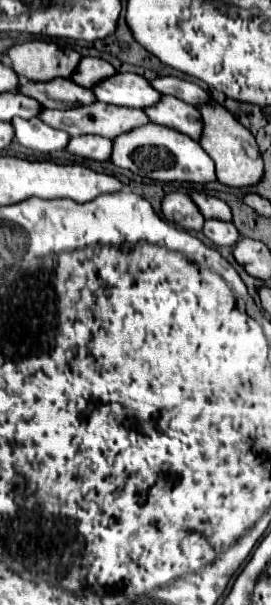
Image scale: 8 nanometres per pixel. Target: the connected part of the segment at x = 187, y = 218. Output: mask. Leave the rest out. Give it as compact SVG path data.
M169 193L163 197L163 215L167 221L187 229L187 231L201 231L205 217L201 215L201 211L197 209L197 205L193 203L193 199L187 193Z

